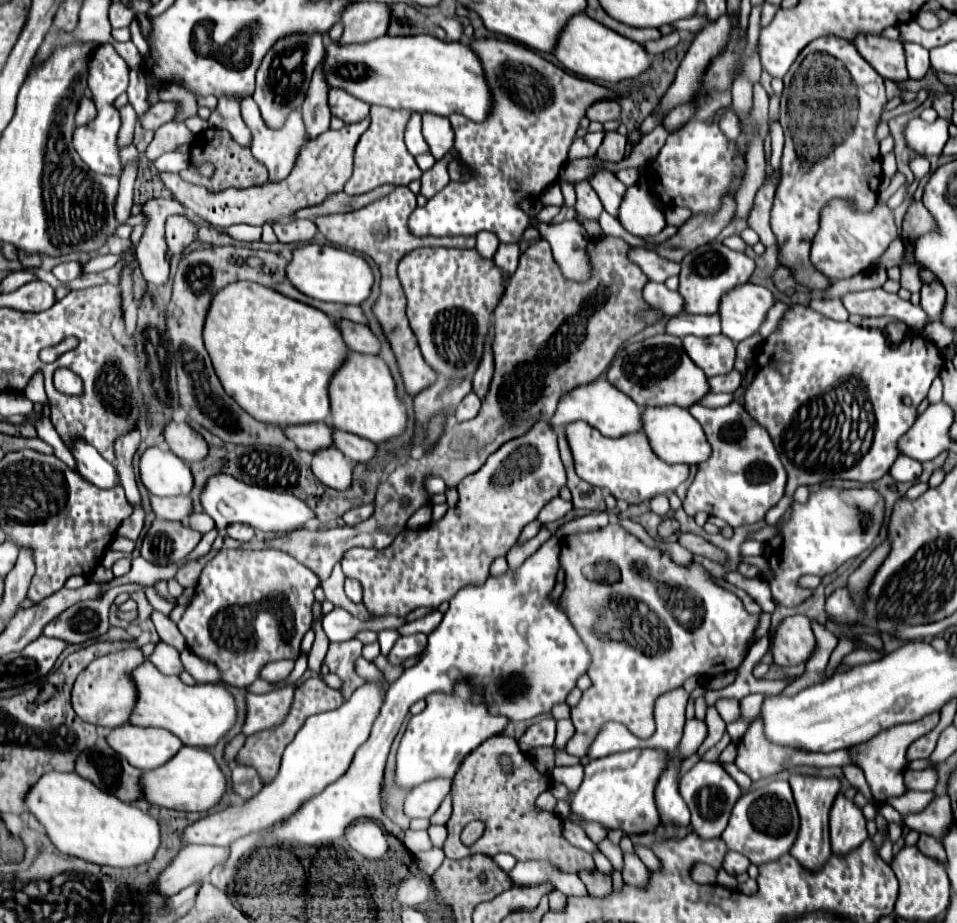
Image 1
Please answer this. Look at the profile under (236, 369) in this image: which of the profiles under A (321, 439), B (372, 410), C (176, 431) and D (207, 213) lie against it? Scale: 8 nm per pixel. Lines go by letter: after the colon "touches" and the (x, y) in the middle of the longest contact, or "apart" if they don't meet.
A: touches (305, 423)
B: touches (328, 386)
C: apart
D: apart

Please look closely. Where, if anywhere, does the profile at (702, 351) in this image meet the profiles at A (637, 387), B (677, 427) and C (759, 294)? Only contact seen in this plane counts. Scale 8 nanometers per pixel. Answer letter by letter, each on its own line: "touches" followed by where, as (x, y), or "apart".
A: touches (693, 361)
B: apart
C: touches (729, 338)

